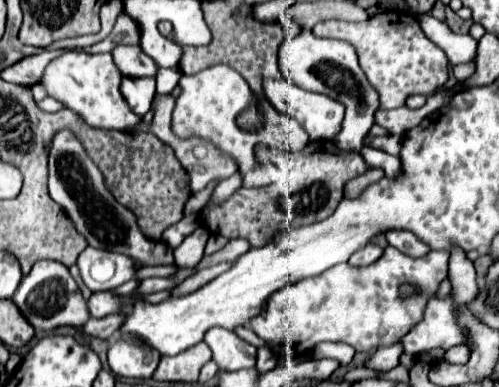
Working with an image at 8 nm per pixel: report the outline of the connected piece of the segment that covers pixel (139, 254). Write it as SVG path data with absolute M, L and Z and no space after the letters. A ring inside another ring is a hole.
M60 130L54 134L52 148L48 152L48 192L50 198L70 218L74 228L86 238L88 246L132 256L144 266L174 264L174 256L168 244L162 240L150 240L142 234L136 216L112 196L104 184L100 168L92 162L82 142L70 130Z

